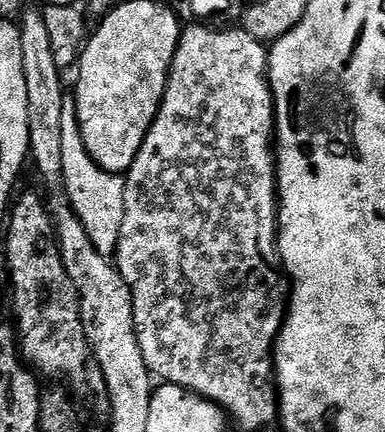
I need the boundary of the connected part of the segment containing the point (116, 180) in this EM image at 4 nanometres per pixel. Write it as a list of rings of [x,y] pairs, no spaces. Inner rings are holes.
[[[67,100],[63,103],[65,118],[65,144],[61,148],[63,157],[63,181],[62,185],[67,192],[67,199],[77,212],[81,224],[85,224],[85,232],[89,232],[89,240],[101,256],[111,258],[119,246],[121,236],[121,224],[125,216],[125,188],[124,179],[117,174],[110,174],[108,170],[102,170],[92,160],[83,143],[83,137],[79,131],[79,121],[75,115],[74,101]]]

